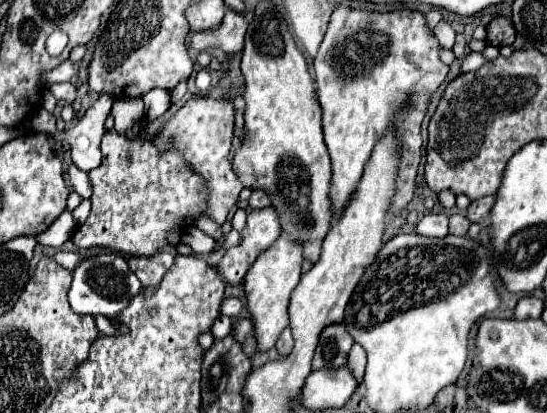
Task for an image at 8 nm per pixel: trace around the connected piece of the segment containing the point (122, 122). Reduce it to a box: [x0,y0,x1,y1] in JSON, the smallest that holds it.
[112,99,144,135]

